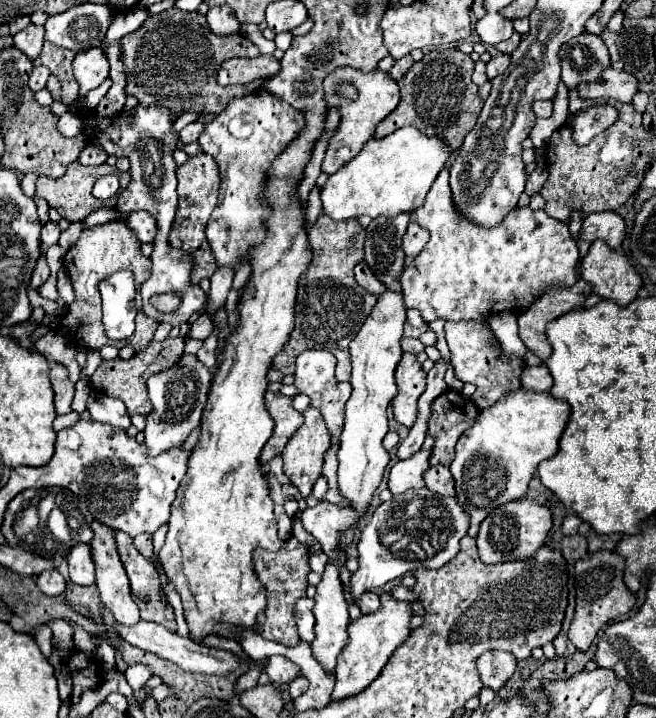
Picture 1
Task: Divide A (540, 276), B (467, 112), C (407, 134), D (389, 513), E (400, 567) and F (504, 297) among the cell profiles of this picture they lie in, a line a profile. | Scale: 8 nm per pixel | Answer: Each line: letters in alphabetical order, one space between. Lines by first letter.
A F
B
C
D E

